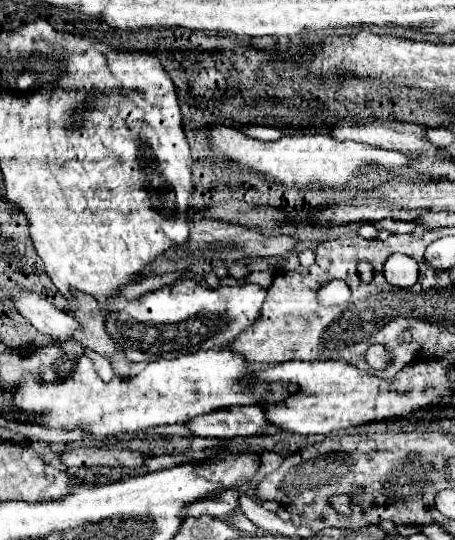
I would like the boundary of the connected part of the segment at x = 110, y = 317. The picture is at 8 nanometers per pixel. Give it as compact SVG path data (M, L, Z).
M176 280L172 286L148 292L128 302L122 312L106 314L106 332L122 348L130 362L178 358L200 350L226 348L230 340L258 316L266 290L258 284L204 288L194 280Z

